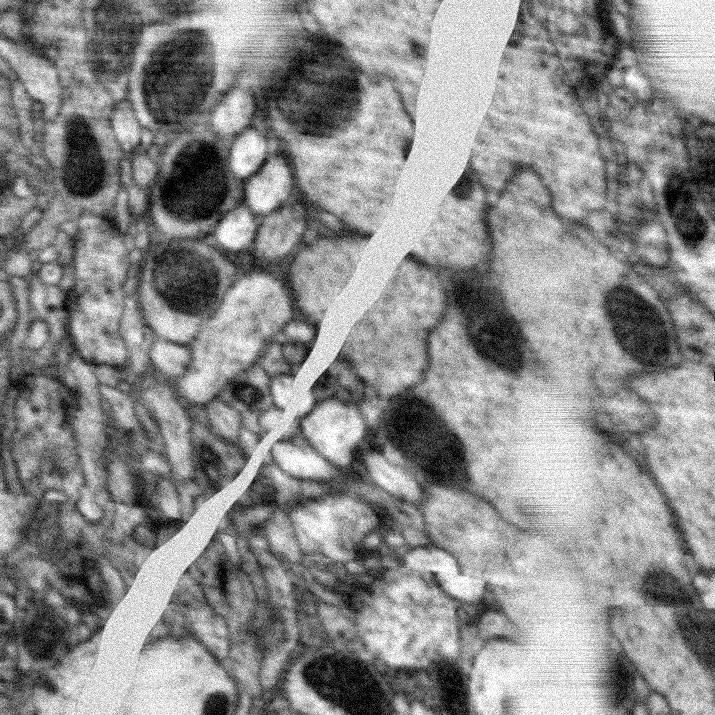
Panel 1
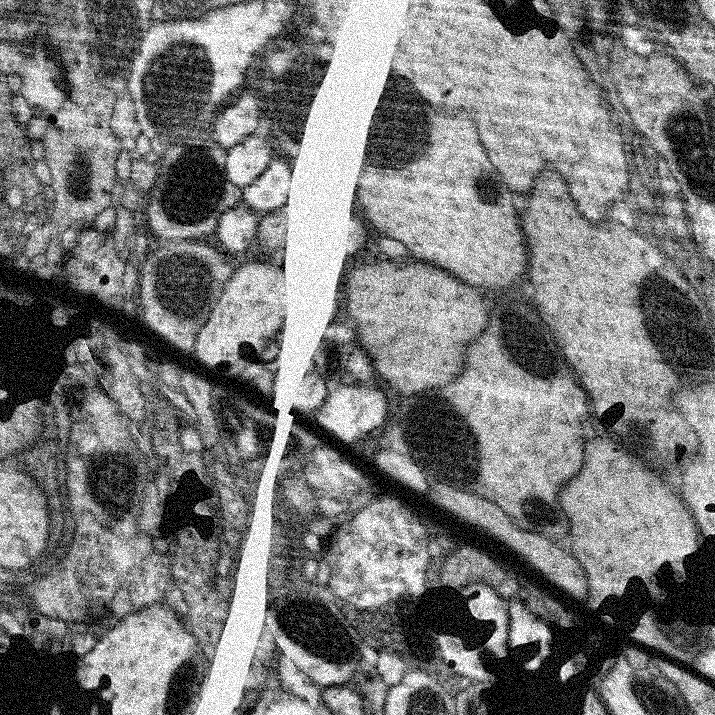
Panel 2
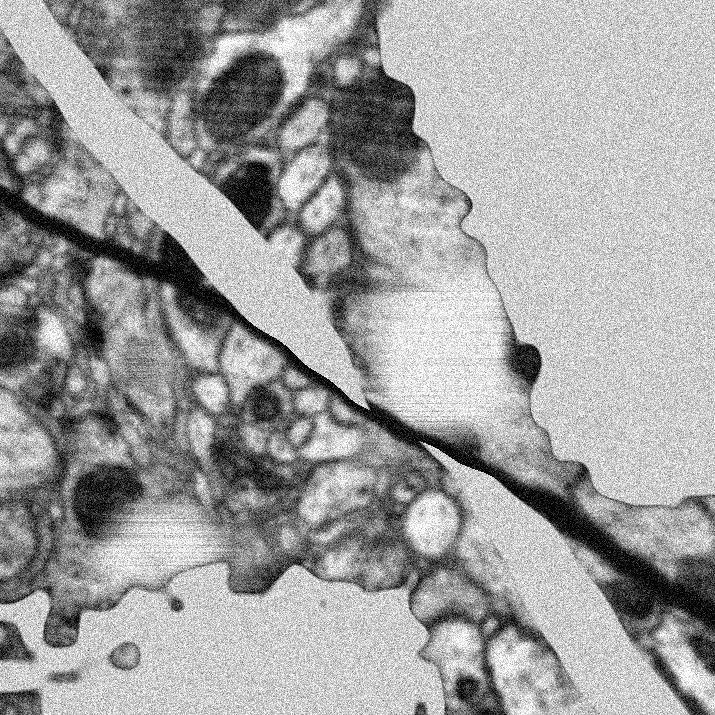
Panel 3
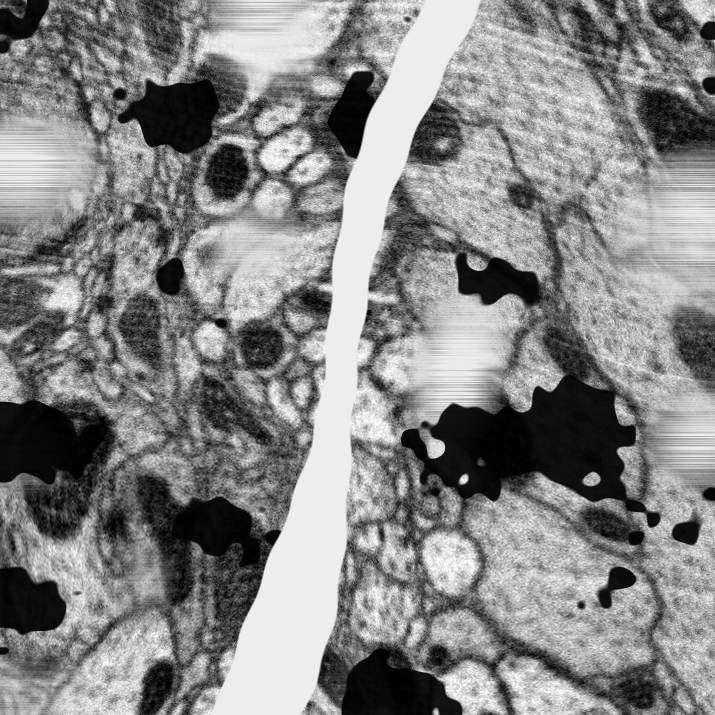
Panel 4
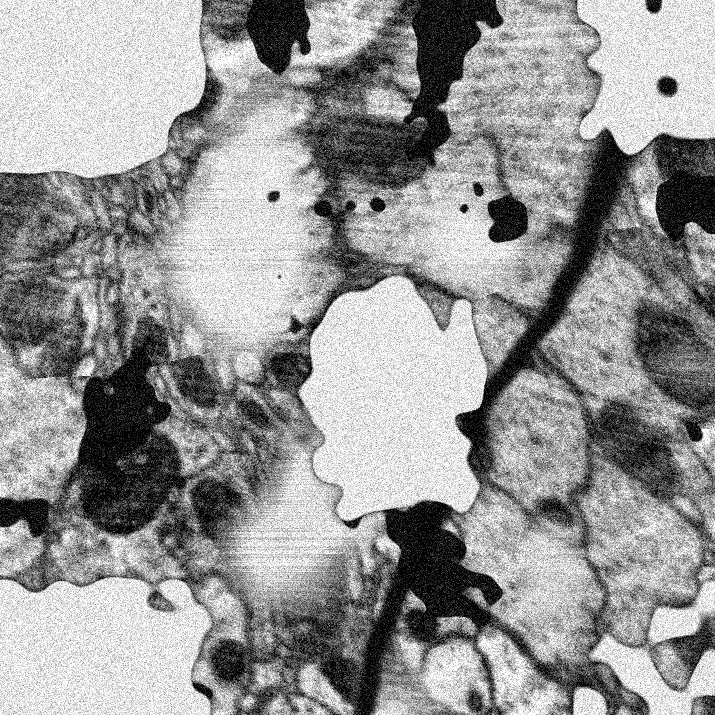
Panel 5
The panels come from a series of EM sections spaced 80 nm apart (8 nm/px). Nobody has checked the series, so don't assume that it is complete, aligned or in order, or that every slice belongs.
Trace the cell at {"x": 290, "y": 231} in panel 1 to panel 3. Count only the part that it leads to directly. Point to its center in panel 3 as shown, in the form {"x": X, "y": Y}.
{"x": 331, "y": 253}

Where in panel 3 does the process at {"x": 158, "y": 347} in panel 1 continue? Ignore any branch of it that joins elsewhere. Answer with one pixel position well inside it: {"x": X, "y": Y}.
{"x": 211, "y": 391}

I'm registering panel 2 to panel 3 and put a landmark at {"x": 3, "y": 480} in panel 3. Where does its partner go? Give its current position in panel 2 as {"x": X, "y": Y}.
{"x": 5, "y": 451}

